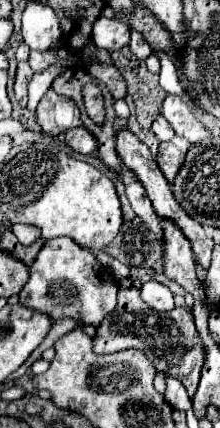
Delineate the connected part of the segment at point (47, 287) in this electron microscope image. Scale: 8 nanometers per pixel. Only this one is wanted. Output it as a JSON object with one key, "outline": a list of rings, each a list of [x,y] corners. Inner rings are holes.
{"outline":[[[51,238],[43,244],[43,248],[39,250],[35,262],[29,268],[29,282],[25,284],[25,288],[19,294],[19,302],[27,308],[33,308],[41,314],[47,314],[51,320],[65,320],[65,318],[73,318],[77,320],[81,326],[99,326],[103,322],[103,318],[107,314],[111,314],[117,306],[117,290],[119,290],[119,282],[115,282],[115,278],[101,266],[101,262],[95,258],[95,254],[91,250],[81,250],[81,246],[77,246],[75,242],[69,242],[69,238]]]}

